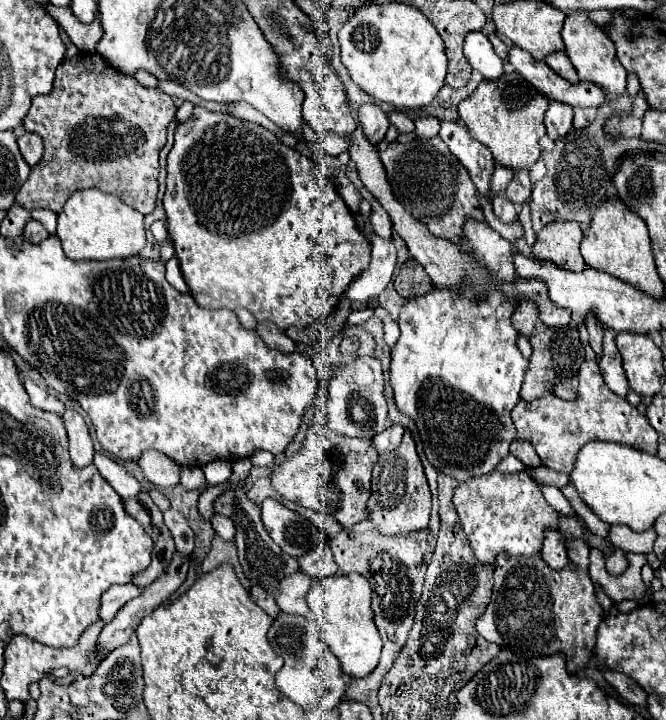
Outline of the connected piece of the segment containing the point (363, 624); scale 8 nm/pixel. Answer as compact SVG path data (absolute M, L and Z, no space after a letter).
M352 572L344 576L320 578L308 592L308 606L314 614L320 638L326 640L334 656L340 660L342 672L352 678L368 676L380 660L382 640L374 624L374 614L370 608L370 586L364 576Z

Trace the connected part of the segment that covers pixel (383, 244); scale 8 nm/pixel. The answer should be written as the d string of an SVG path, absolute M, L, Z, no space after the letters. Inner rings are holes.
M368 200L360 202L360 212L364 216L366 230L370 232L370 236L374 240L372 262L370 262L368 270L364 270L360 276L356 276L356 280L348 286L346 298L364 304L366 300L376 298L388 286L392 272L394 272L394 266L396 266L396 248L394 248L392 240L382 240L376 234L372 234L372 228L368 222L368 212L370 212Z

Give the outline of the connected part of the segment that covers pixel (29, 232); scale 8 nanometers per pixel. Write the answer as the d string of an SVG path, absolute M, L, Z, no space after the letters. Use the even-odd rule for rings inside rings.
M28 220L28 224L24 226L24 238L36 244L36 242L46 240L46 238L48 238L48 232L46 232L46 228L44 228L40 222L36 222L36 220Z

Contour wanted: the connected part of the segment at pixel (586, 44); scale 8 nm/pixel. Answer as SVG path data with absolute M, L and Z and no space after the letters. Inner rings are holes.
M586 12L568 14L560 34L562 34L564 46L566 46L566 54L572 60L574 68L578 70L580 80L588 80L588 82L602 86L610 98L618 98L626 92L626 68L616 58L614 42L608 38L608 34L598 24L594 24L588 18Z

